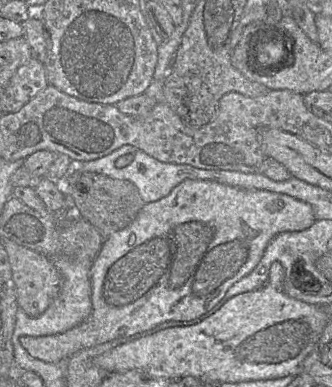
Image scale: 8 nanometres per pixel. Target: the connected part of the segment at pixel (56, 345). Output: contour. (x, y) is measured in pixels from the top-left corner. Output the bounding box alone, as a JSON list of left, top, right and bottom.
[20,179,316,363]

